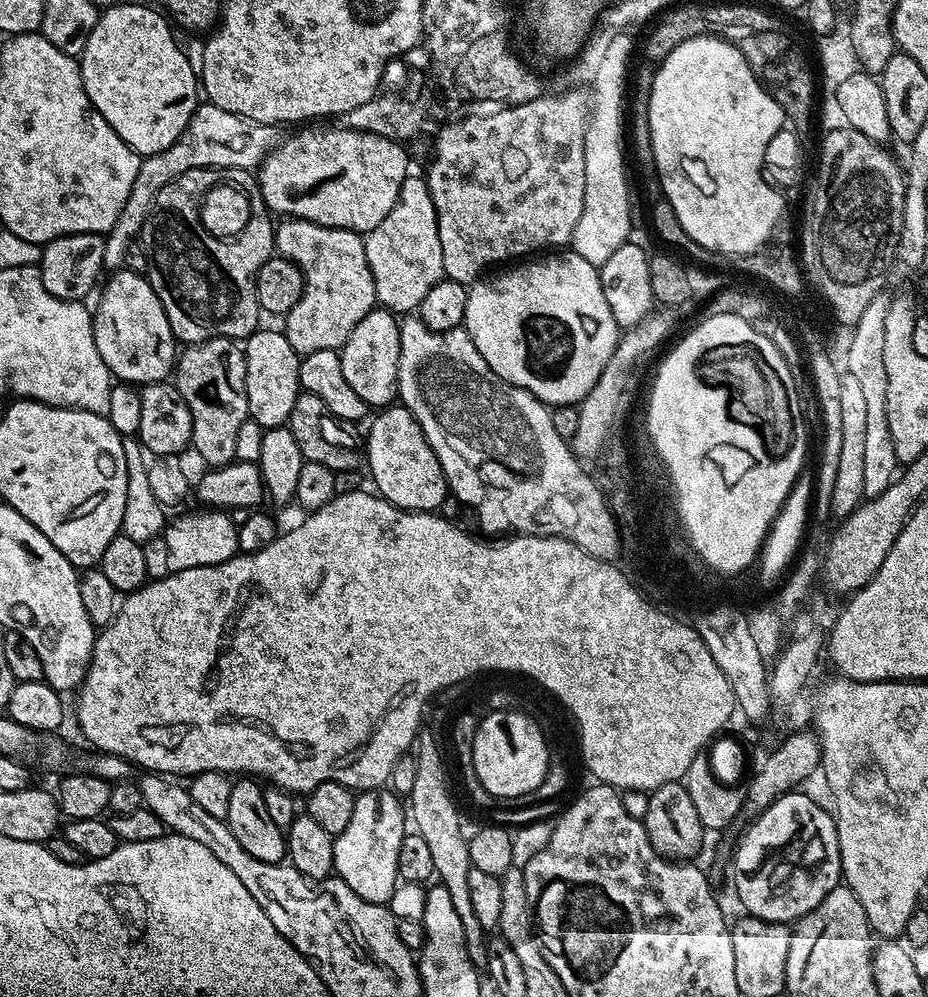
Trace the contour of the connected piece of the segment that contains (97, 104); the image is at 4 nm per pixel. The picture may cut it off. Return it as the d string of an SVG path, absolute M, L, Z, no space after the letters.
M116 4L113 8L106 9L105 12L103 9L96 17L94 30L90 30L90 38L86 38L84 51L78 57L82 82L86 86L86 94L90 98L90 102L98 110L98 114L102 114L102 118L106 118L106 122L110 122L110 126L118 134L118 138L122 138L122 142L126 142L142 158L166 150L166 146L170 146L177 140L182 134L182 130L186 130L198 103L198 97L196 97L196 92L198 96L197 69L194 67L193 61L192 64L188 61L188 56L180 49L179 42L172 37L173 25L165 17L164 21L159 16L161 13L155 7L153 8L147 8L144 4Z

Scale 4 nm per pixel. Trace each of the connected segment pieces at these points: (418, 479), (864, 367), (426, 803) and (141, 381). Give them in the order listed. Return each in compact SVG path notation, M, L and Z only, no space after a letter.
M388 406L375 413L376 421L366 432L366 468L372 471L370 480L376 483L375 491L388 500L395 508L404 508L408 512L435 513L444 498L450 492L448 477L445 476L422 426L408 413L403 406Z
M878 296L862 312L856 325L853 325L844 357L845 369L857 377L867 407L864 455L864 498L872 499L884 493L895 480L900 463L890 438L889 419L886 418L886 366L883 365L883 339L885 337L886 311L889 299Z
M422 726L416 732L415 742L412 743L411 753L415 758L417 779L408 797L408 812L413 827L419 835L429 844L430 855L433 856L434 868L437 879L443 887L449 891L453 899L454 910L462 921L463 936L466 938L467 953L470 960L478 970L488 967L488 943L486 930L481 922L475 917L474 908L470 901L469 888L469 846L465 832L462 832L462 824L458 810L452 800L446 782L446 772L442 762L442 756L433 734Z
M116 270L103 281L100 301L94 304L92 333L102 354L102 362L117 381L133 386L164 382L173 375L178 359L178 341L170 330L166 310L150 286L147 275L131 270Z

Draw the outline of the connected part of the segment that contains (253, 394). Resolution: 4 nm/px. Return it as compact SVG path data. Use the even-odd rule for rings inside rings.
M257 330L248 337L243 345L244 361L246 362L246 398L248 399L248 415L254 422L258 422L261 428L279 428L287 425L290 418L290 410L294 410L296 397L300 395L300 362L301 357L290 346L283 331L264 332Z

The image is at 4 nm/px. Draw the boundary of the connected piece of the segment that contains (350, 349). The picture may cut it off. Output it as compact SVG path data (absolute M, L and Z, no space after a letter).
M377 306L370 314L366 314L366 318L362 318L362 322L358 322L358 326L354 326L350 338L346 338L339 353L342 375L345 376L346 382L350 382L350 387L358 393L358 398L362 398L362 402L368 404L369 409L383 409L397 399L396 379L398 378L398 358L400 357L400 325L397 317L388 309Z

